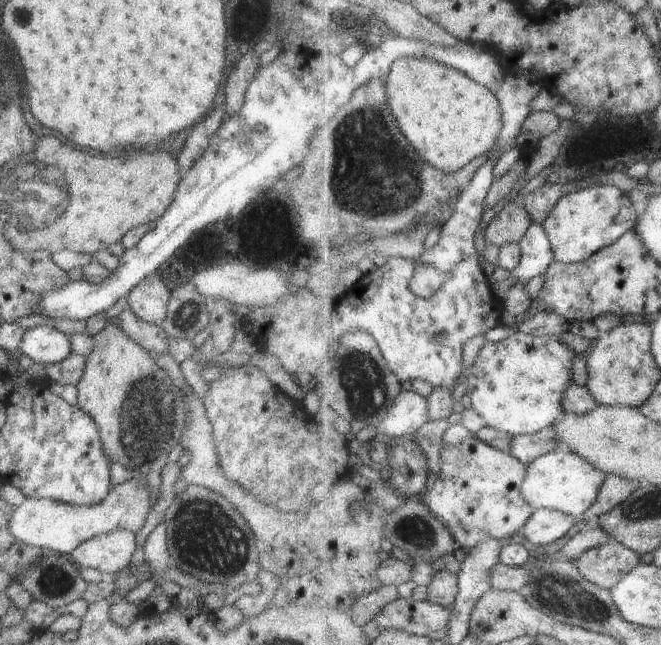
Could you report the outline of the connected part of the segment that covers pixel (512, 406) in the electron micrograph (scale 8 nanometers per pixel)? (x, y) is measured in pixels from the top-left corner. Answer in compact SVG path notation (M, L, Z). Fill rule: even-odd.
M519 331L501 341L487 341L469 376L468 395L490 427L512 436L536 434L566 416L566 396L574 385L578 353L559 335L542 337Z

